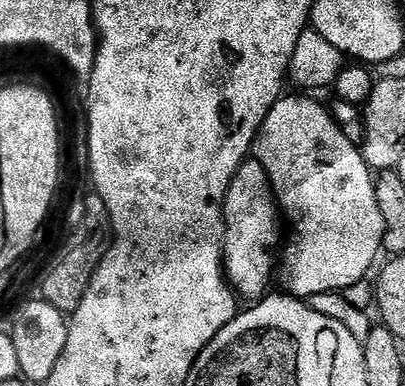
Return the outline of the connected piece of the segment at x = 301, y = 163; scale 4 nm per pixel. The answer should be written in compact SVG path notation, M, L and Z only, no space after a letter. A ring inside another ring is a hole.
M300 97L304 98L279 98L258 129L252 150L268 176L274 197L288 223L288 241L280 254L281 289L292 298L309 300L312 296L343 292L350 285L365 279L378 253L383 253L382 237L386 225L376 200L376 178L361 149L354 146L344 132L340 132L333 113L314 99L317 97Z

